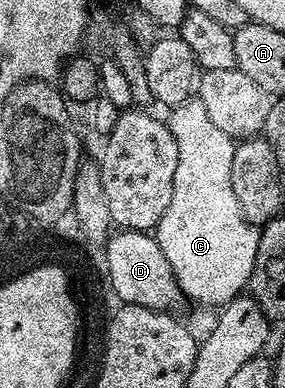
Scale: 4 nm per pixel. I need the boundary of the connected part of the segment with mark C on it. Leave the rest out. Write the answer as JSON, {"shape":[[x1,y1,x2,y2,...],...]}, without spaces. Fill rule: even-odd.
{"shape":[[191,97,182,101,180,104,173,106,170,113,172,113,172,116,167,116,166,122,170,133,174,137,174,145,178,147,178,165,174,168,174,185,172,186,170,205,166,205,166,213,162,213,162,221,154,229,154,237,158,241,162,253,166,253,166,261,174,273,176,283,179,285,182,294,184,294,185,300,191,301,193,299,196,303,205,303,206,306,216,309,230,302,235,295,241,294,249,286,252,270,254,269,254,257,258,253,260,231,249,223,242,213,240,202,234,197,234,189,230,181,230,169,234,165,236,143,230,137,226,137,226,133,222,133,222,129,218,129,218,125,214,125,214,121,210,121,210,116,206,114,206,105,202,105,199,97]]}

